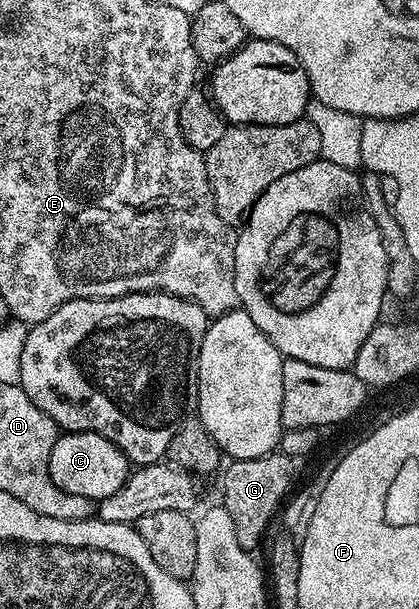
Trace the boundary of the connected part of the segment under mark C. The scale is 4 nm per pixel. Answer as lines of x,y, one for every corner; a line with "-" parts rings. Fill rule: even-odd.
60,433
49,456
49,476
53,480
53,484
57,484
57,488
61,488
65,492
82,498
98,500
105,496
113,496
113,492
117,492
117,488
121,488
127,483
128,473
127,457
100,434

